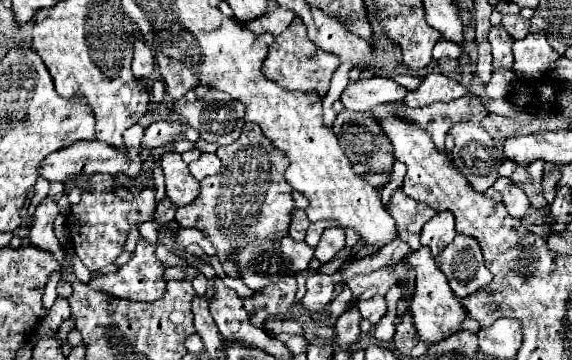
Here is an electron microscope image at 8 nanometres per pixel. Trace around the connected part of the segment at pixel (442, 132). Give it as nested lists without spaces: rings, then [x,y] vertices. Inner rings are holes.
[[[459,98],[459,100],[451,100],[443,104],[435,102],[423,108],[409,108],[405,102],[401,102],[399,110],[401,110],[403,120],[411,124],[415,122],[421,130],[427,130],[435,146],[450,160],[452,160],[452,153],[445,148],[445,136],[449,128],[461,122],[479,124],[487,116],[487,110],[481,106],[481,102],[473,98]]]

